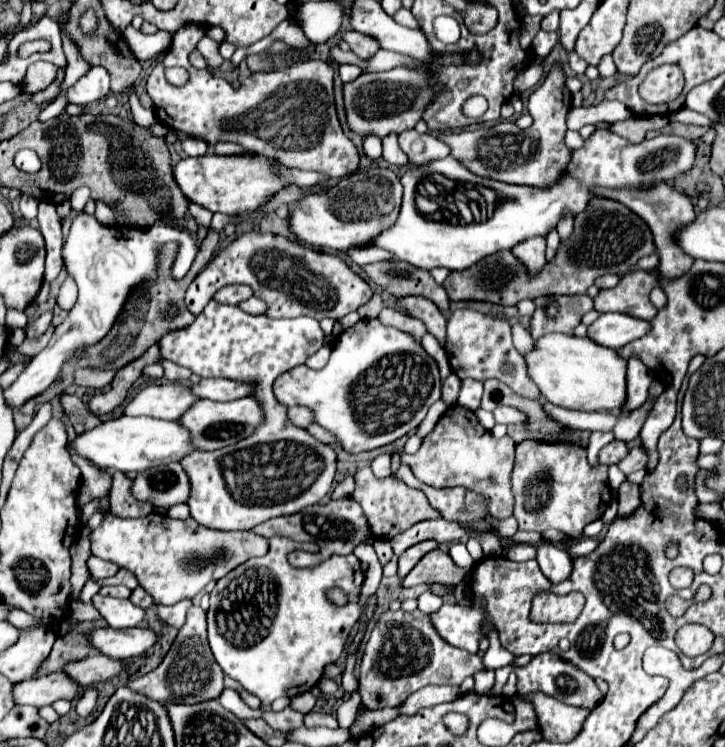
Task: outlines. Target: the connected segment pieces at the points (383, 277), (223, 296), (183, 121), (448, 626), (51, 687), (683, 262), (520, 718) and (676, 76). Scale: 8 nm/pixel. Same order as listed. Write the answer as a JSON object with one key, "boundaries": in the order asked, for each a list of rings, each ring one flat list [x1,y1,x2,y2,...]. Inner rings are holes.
{"boundaries":[[[384,261,362,267,366,275,382,289,396,297,426,297,438,305,438,309,448,315,450,313,450,299,442,285,438,285,428,271,416,269,404,261]],[[228,285,228,287,222,287,214,299,222,305,238,305,246,299,250,299,254,295,254,291,248,287,248,285]],[[186,25,174,33,172,45,166,53,170,57,164,57,154,71,148,77,146,91,152,97,156,105,156,115,158,121,164,125,170,125,172,129,186,131,190,135,202,137,208,141,208,145,214,145,216,141,234,141,242,145,244,149,252,153,262,153,266,157,278,159,286,167,296,167,304,171,320,171,328,175,330,179,340,179,344,175,350,175,358,169,358,149,356,145,346,137,346,133,340,127,340,121,336,117,336,105,334,105,334,69,326,61,304,61,296,63,284,71,272,71,272,73,252,73,248,70,245,61,239,64,239,82,238,89,232,89,232,85,210,73,208,69,196,69,190,65,188,55,192,49,196,49,196,43,200,41,202,33,196,29,196,25],[166,67,186,67,190,73,190,81,184,87,174,87,164,79,164,69]],[[476,601,470,607,460,605,442,605,438,611,428,615,434,629,448,645,478,653,478,639,484,635,484,613]],[[50,673,38,679,22,681,14,685,14,701,18,705,52,705,56,699,74,701,80,697,80,685,74,685,66,673]],[[656,185,654,189,646,189,646,191,630,191,630,189,624,189,624,191,612,191,612,189,598,189,598,195,600,197,608,197,608,199,616,199,620,203,624,203,626,207,630,207,638,217,642,217,648,227,652,229,654,233,654,243,656,243,656,249,658,249,658,257,660,257,660,265,658,265,658,271,662,273,664,279,672,281,672,279,678,279,682,277,690,265,694,263,694,259,690,259,686,253,680,251,678,247,678,241,676,241,676,233,680,227,688,225,696,213,694,213,694,207,690,203,690,199,680,193,680,191,674,191,670,185]],[[520,695,512,697,512,703,516,707,516,721,514,721,514,729,516,731,526,731,526,729,538,729,538,717,534,711,534,705,526,699,522,699]],[[662,65,650,71,640,85,640,95,648,103,668,103,680,95,684,77,678,65]]]}

